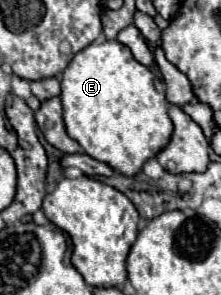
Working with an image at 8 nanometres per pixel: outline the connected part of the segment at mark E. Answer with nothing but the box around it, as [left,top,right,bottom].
[62,40,172,176]

